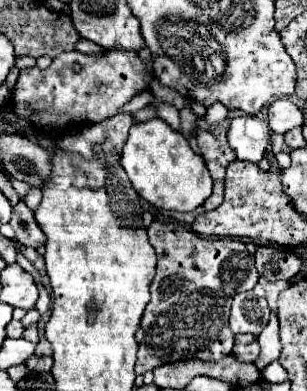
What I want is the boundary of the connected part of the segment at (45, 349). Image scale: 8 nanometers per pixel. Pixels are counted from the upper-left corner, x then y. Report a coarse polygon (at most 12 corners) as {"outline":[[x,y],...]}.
{"outline":[[37,323],[40,341],[34,353],[37,356],[52,356],[51,344],[45,338],[45,324]]}

